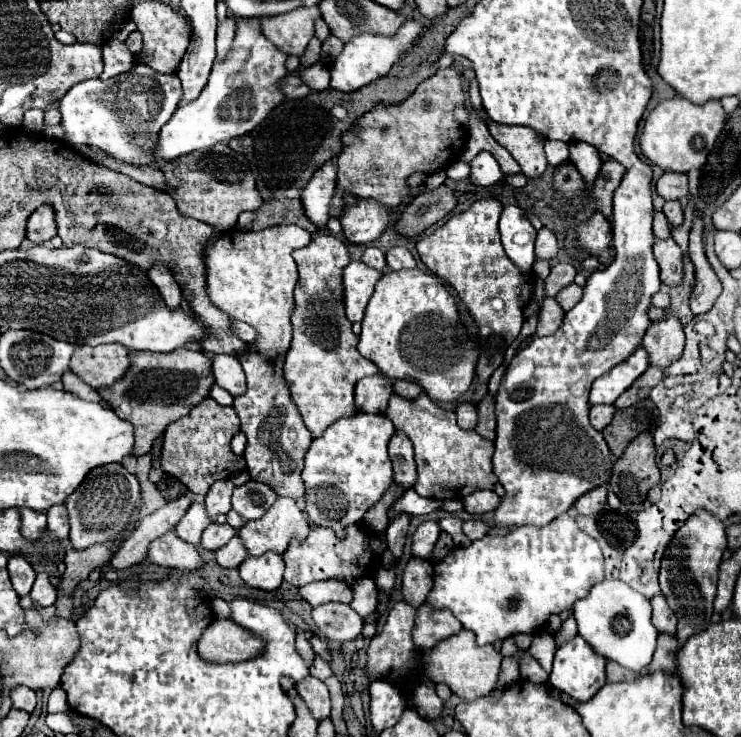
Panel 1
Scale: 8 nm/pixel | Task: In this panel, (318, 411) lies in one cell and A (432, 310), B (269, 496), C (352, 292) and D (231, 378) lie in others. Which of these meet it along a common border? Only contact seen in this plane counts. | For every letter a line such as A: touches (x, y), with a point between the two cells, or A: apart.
A: touches (366, 358)
B: apart
C: touches (343, 295)
D: apart

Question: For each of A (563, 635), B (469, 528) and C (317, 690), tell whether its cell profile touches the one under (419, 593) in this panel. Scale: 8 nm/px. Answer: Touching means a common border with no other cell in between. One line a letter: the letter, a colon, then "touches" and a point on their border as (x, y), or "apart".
A: apart
B: apart
C: apart

